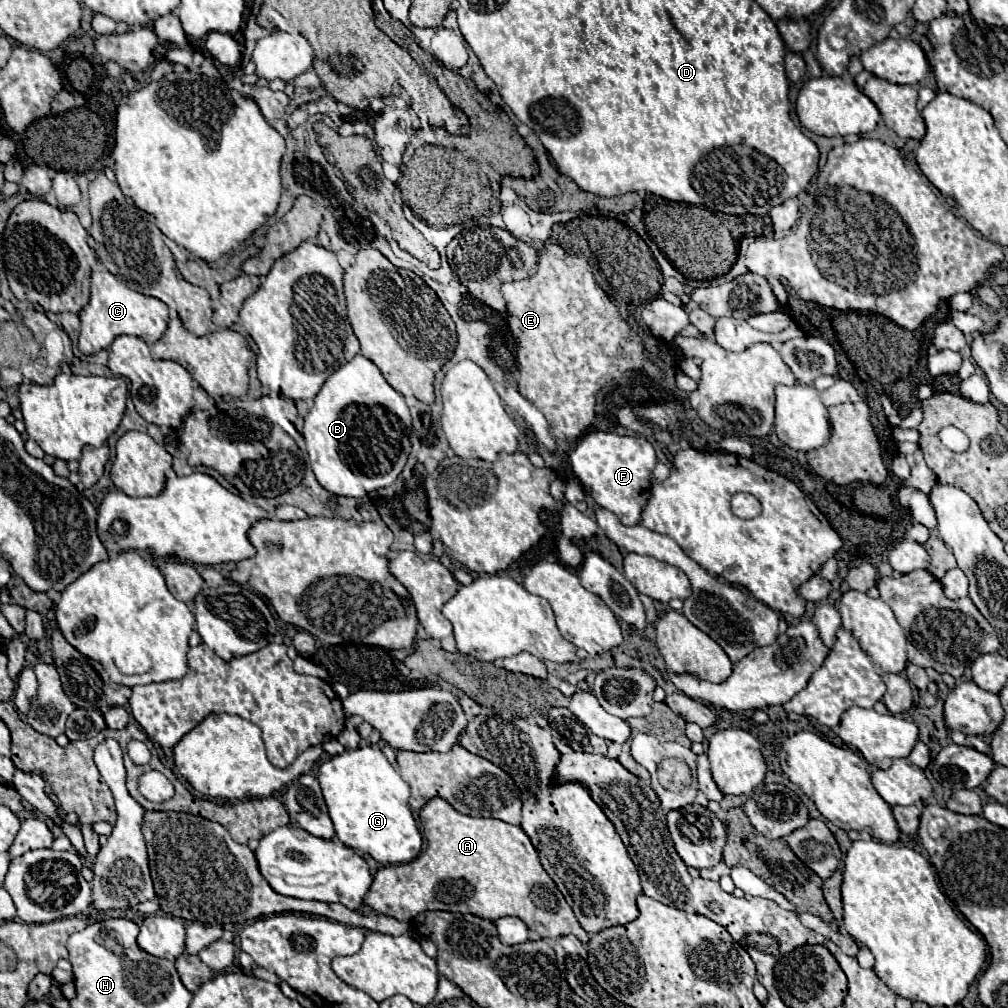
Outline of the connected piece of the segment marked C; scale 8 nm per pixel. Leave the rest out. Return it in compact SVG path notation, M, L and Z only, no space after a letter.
M98 270L98 272L92 272L90 302L86 308L80 310L80 320L82 320L82 330L80 330L80 340L78 340L80 352L92 354L96 358L96 364L107 366L106 362L101 362L103 360L97 356L98 350L108 348L114 342L114 338L122 334L138 336L148 346L158 342L168 326L168 306L158 298L144 296L130 290L120 278L116 278L108 270Z

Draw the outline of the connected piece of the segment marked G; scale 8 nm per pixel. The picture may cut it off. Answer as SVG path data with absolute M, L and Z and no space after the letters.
M378 746L346 750L330 758L320 766L318 782L340 842L370 854L384 866L404 864L420 854L422 836L408 808L410 788Z

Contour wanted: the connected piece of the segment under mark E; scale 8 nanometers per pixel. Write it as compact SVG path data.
M550 242L540 250L538 272L532 278L502 284L502 294L507 304L508 326L520 344L516 354L520 364L518 392L544 414L556 440L572 442L586 434L594 421L596 392L602 386L610 384L616 376L636 368L642 368L654 378L662 376L660 368L646 358L642 340L638 336L632 336L616 306L608 300L604 290L596 286L590 264L584 258L566 254L556 242Z

